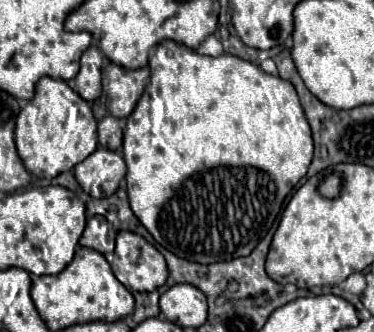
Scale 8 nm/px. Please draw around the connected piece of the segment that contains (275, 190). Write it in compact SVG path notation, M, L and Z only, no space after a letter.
M161 41L157 45L155 53L149 57L149 69L149 85L141 95L137 107L133 109L133 113L126 120L126 127L123 131L123 157L125 157L127 167L125 181L133 213L143 223L143 227L153 235L153 239L161 247L175 253L177 257L209 265L209 263L231 261L233 257L249 255L257 247L257 243L267 235L267 231L271 229L273 221L281 213L283 201L289 195L289 191L299 183L301 177L307 175L307 167L313 157L314 143L311 139L311 129L309 129L309 123L305 119L305 113L301 109L299 97L297 97L293 85L289 85L289 81L285 81L281 77L267 75L265 71L261 71L261 67L257 67L245 59L239 59L235 55L223 53L219 57L205 57L205 55L199 55L197 51L193 51L181 43L175 43L175 41Z

